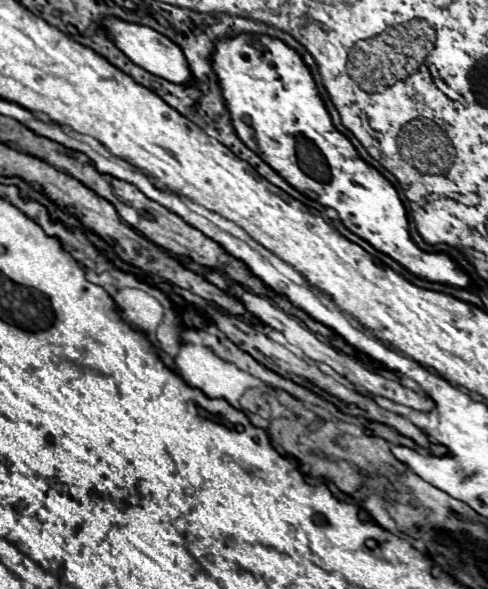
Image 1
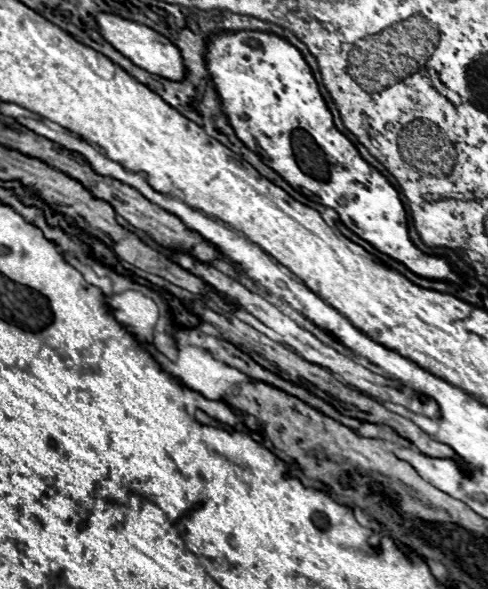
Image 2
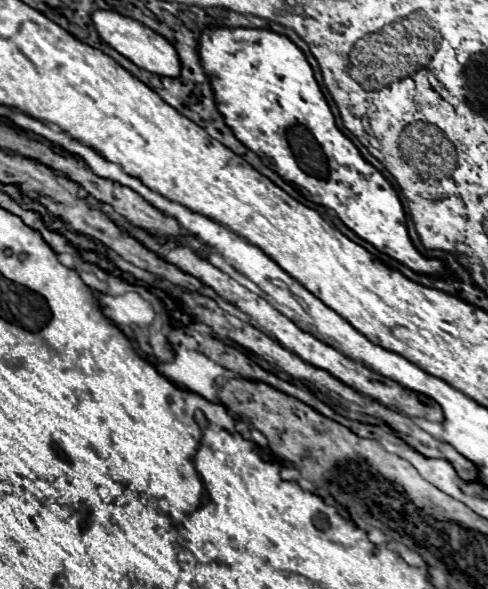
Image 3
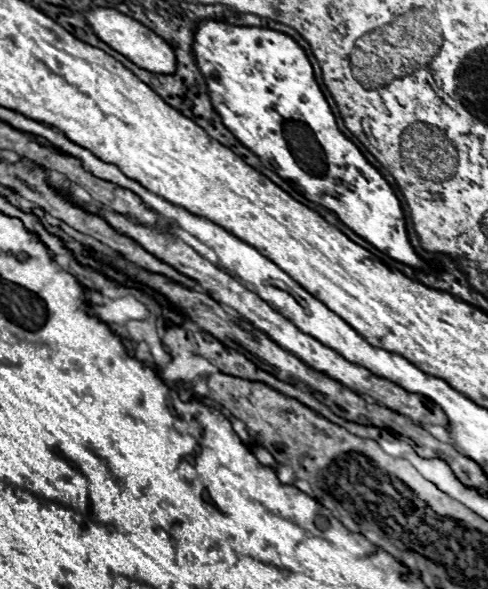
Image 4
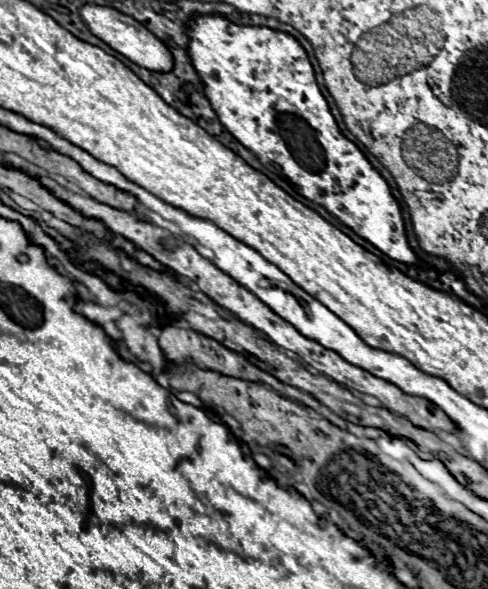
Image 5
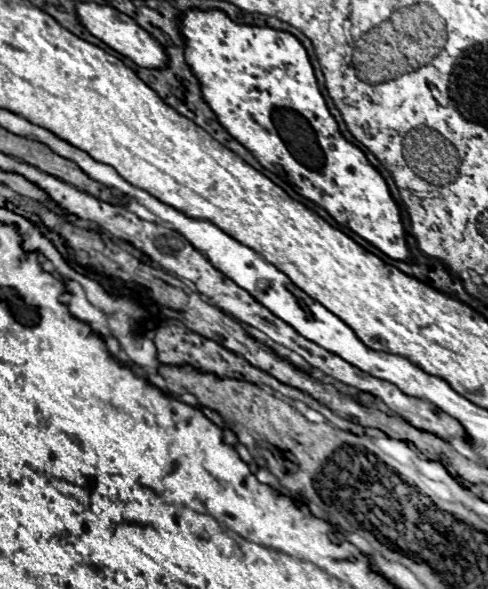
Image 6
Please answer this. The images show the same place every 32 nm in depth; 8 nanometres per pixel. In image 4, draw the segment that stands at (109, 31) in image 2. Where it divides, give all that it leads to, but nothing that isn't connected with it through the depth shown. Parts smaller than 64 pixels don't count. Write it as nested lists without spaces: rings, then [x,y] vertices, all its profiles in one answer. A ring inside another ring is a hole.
[[[94,8],[94,10],[88,10],[86,16],[88,16],[88,22],[94,28],[96,36],[102,42],[106,42],[110,48],[114,48],[116,52],[126,56],[128,60],[132,60],[136,66],[140,66],[148,72],[176,74],[176,56],[174,56],[172,46],[166,40],[162,40],[160,36],[156,36],[150,28],[146,28],[140,22],[136,22],[134,18],[124,16],[110,8]]]

